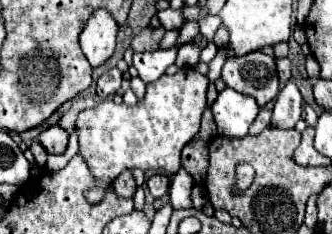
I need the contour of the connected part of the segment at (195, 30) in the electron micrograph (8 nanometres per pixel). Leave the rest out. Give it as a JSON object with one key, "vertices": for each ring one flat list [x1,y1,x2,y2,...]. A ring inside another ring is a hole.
{"vertices":[[196,21,186,22,180,29,179,37,176,41,178,46,182,46,193,39,199,34,199,25]]}

